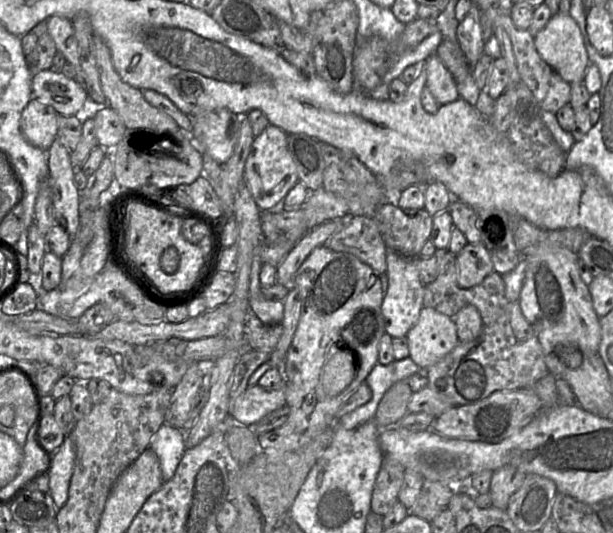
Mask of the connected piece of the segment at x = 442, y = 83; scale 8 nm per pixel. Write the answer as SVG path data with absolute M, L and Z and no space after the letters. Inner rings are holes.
M437 54L429 56L424 61L424 67L427 72L425 86L440 105L460 98L455 79Z

